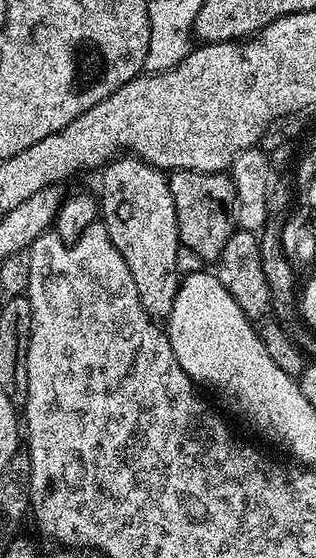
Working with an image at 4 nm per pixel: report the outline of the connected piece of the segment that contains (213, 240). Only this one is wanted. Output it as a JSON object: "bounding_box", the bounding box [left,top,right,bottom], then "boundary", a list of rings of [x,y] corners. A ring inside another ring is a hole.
{"bounding_box":[169,171,237,262],"boundary":[[[226,171],[176,172],[169,176],[169,190],[177,210],[180,245],[189,247],[204,262],[218,261],[225,244],[237,230],[235,184]]]}

